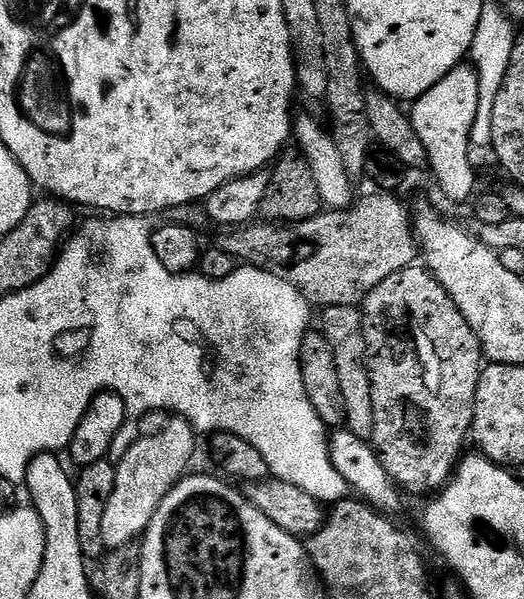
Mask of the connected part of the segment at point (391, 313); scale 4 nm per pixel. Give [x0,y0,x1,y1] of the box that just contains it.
[360,264,484,495]

